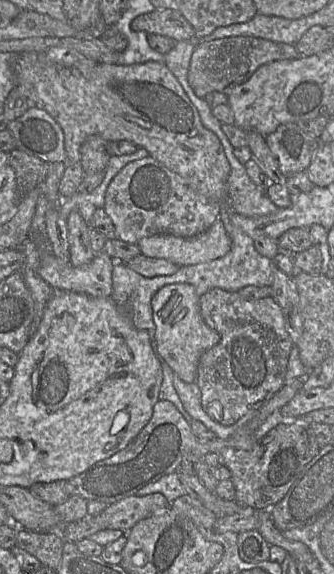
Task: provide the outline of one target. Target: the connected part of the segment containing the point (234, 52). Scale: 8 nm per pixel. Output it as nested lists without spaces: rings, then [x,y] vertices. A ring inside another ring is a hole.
[[[231,36],[200,42],[196,44],[191,57],[188,81],[199,98],[205,99],[207,94],[215,91],[228,96],[232,88],[247,81],[260,66],[299,56],[295,45],[252,36]]]

